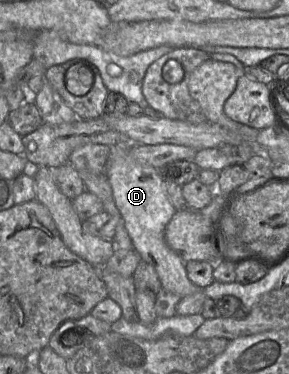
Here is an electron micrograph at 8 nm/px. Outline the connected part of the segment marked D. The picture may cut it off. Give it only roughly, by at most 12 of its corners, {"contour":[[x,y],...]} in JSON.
{"contour":[[110,148],[106,176],[116,207],[162,289],[202,290],[165,241],[177,210],[160,171]]}

